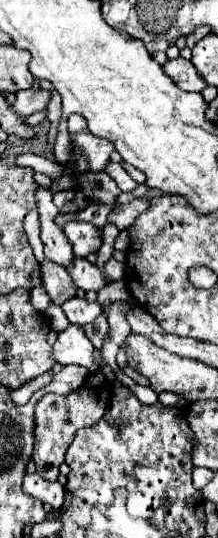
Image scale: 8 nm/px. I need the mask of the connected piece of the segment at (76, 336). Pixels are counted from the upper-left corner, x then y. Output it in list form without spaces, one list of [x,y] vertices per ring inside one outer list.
[[[68,325],[52,345],[52,355],[60,365],[80,365],[90,373],[98,371],[98,363],[94,361],[94,347],[90,339],[84,335],[80,325]]]

